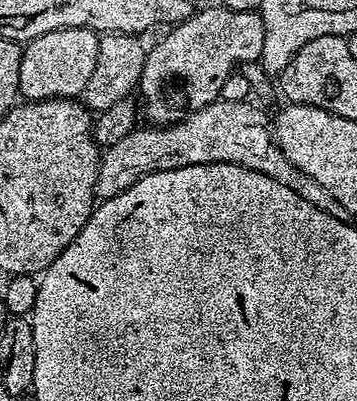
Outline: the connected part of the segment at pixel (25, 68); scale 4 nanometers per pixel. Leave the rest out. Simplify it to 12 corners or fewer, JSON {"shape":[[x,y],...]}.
{"shape":[[89,28],[24,45],[20,95],[72,100],[99,54]]}

